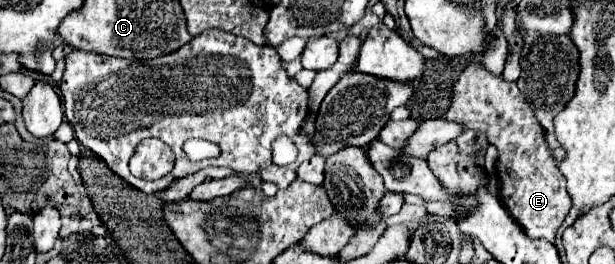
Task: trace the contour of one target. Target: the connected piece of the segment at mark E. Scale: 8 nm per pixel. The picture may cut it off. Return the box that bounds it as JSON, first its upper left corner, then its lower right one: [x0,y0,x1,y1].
[445,54,571,242]

